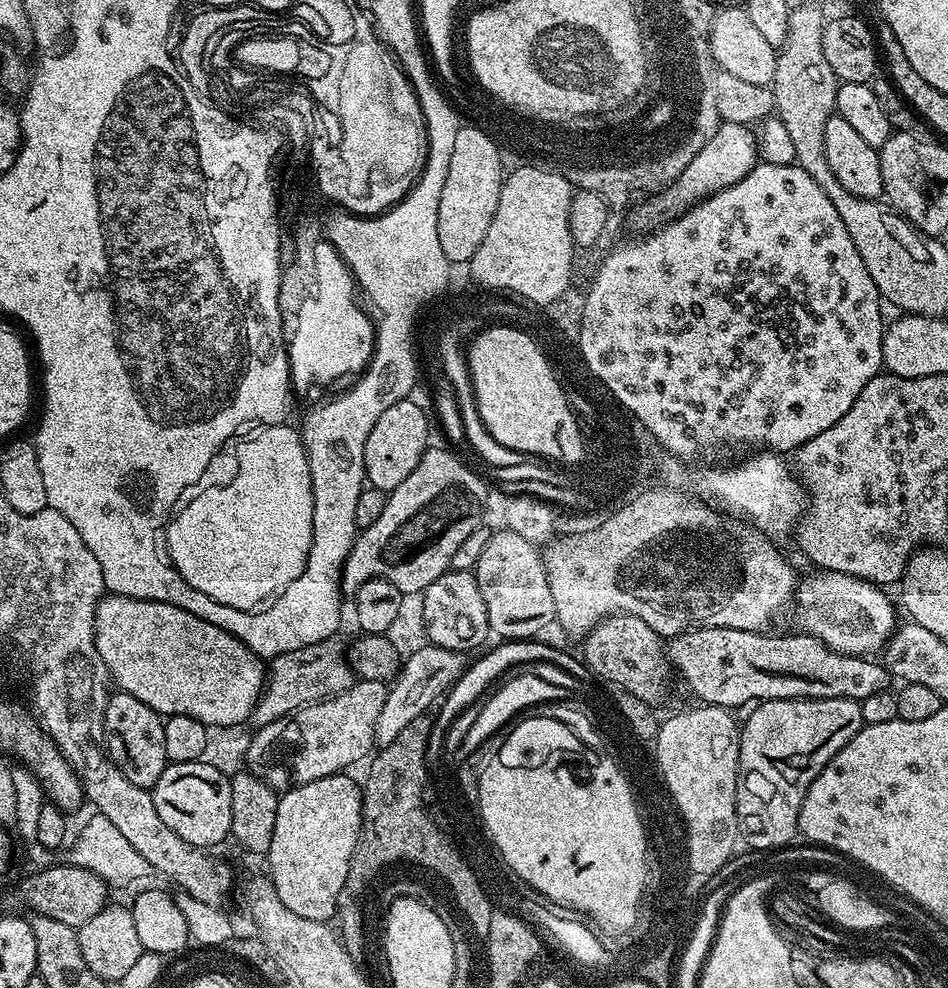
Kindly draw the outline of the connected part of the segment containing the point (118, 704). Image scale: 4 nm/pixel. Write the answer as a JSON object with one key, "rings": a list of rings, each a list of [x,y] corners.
{"rings":[[[116,690],[108,698],[104,727],[111,735],[112,732],[116,735],[116,744],[124,755],[119,757],[118,763],[124,769],[126,778],[134,782],[134,786],[151,790],[158,778],[162,778],[162,770],[170,763],[166,754],[166,730],[160,713],[146,706],[146,702],[138,702],[134,694]]]}

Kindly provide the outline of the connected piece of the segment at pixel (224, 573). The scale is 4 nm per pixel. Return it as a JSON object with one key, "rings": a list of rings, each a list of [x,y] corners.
{"rings":[[[265,424],[220,447],[206,466],[198,487],[166,525],[168,553],[178,574],[194,590],[202,590],[202,594],[222,606],[250,612],[267,605],[302,574],[308,561],[312,549],[314,468],[304,449],[303,435],[290,425]]]}

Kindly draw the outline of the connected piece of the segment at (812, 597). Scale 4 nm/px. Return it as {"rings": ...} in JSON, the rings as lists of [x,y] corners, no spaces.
{"rings":[[[824,572],[799,581],[800,608],[804,611],[803,631],[809,636],[847,656],[875,657],[883,653],[893,632],[898,627],[897,605],[887,596],[883,587],[869,580],[859,580],[841,572]]]}

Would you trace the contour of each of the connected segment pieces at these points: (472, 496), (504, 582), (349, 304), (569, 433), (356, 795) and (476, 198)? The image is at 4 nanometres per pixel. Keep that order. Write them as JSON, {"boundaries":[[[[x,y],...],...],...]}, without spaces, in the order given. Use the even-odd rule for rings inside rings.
{"boundaries":[[[[430,446],[422,454],[422,462],[414,466],[410,478],[406,478],[402,486],[388,493],[386,510],[382,510],[378,522],[374,522],[374,526],[363,529],[357,535],[344,563],[344,575],[340,578],[341,589],[345,593],[354,594],[362,586],[362,582],[370,578],[387,578],[390,582],[394,582],[394,586],[398,586],[398,590],[402,593],[423,594],[430,586],[430,582],[434,582],[442,573],[451,569],[458,545],[475,528],[481,527],[489,493],[490,488],[487,488],[454,453],[447,452],[444,448]]],[[[493,531],[474,575],[478,590],[482,590],[482,602],[486,602],[489,629],[504,640],[526,640],[539,637],[543,628],[553,627],[556,611],[541,551],[523,531],[512,531]]],[[[308,300],[296,316],[296,329],[291,329],[286,347],[290,383],[297,397],[304,396],[343,376],[363,373],[374,351],[372,324],[356,300]]],[[[508,328],[482,331],[477,333],[471,338],[470,343],[467,345],[467,358],[469,364],[469,372],[472,375],[473,388],[476,391],[477,406],[481,412],[482,422],[485,423],[485,428],[502,444],[502,446],[513,448],[516,451],[523,452],[528,458],[542,458],[538,456],[545,456],[545,461],[553,462],[556,460],[556,464],[564,466],[569,458],[575,458],[578,454],[578,438],[576,437],[576,428],[570,426],[570,417],[562,410],[562,398],[560,392],[554,390],[552,385],[552,376],[546,375],[546,365],[544,362],[548,359],[548,356],[543,360],[538,358],[536,348],[532,344],[527,344],[516,330],[509,330]]],[[[337,774],[318,778],[314,782],[306,782],[306,786],[289,788],[280,796],[278,802],[278,818],[274,822],[274,838],[270,842],[270,850],[266,853],[266,861],[272,867],[270,879],[278,890],[278,898],[286,902],[286,910],[294,910],[298,918],[331,921],[337,915],[332,908],[332,900],[336,900],[336,888],[342,888],[346,882],[348,867],[360,839],[362,818],[362,788],[348,777],[348,774]]],[[[462,126],[454,138],[454,155],[450,158],[450,174],[446,174],[446,186],[442,186],[442,202],[438,202],[438,243],[446,254],[449,265],[467,265],[474,258],[474,250],[482,246],[494,210],[498,210],[498,198],[504,185],[506,167],[500,161],[502,151],[483,129]]]]}

